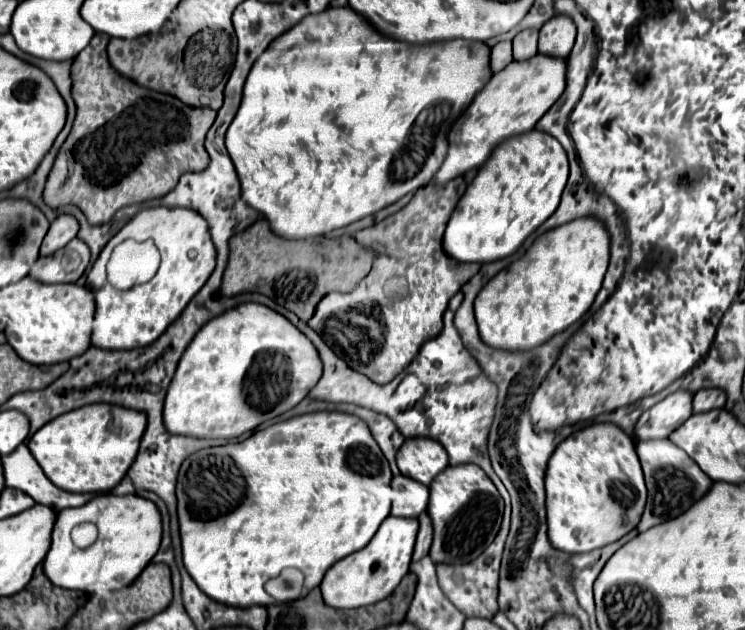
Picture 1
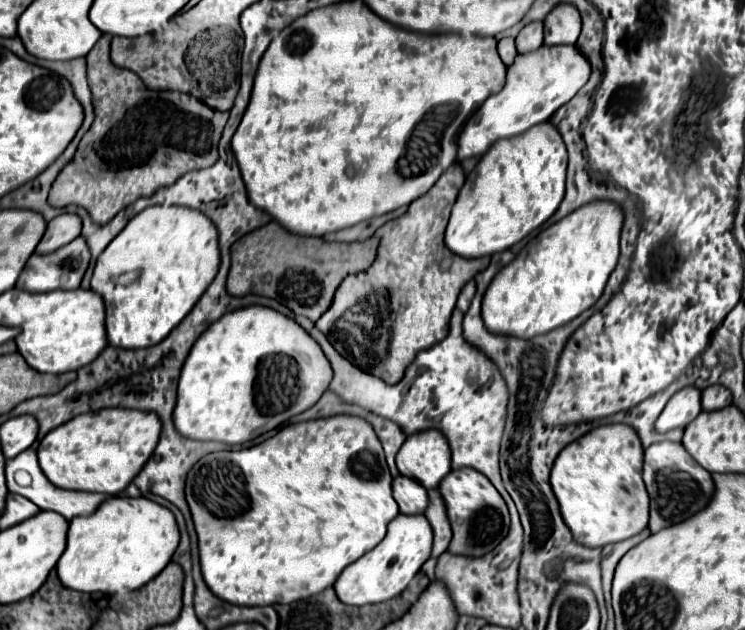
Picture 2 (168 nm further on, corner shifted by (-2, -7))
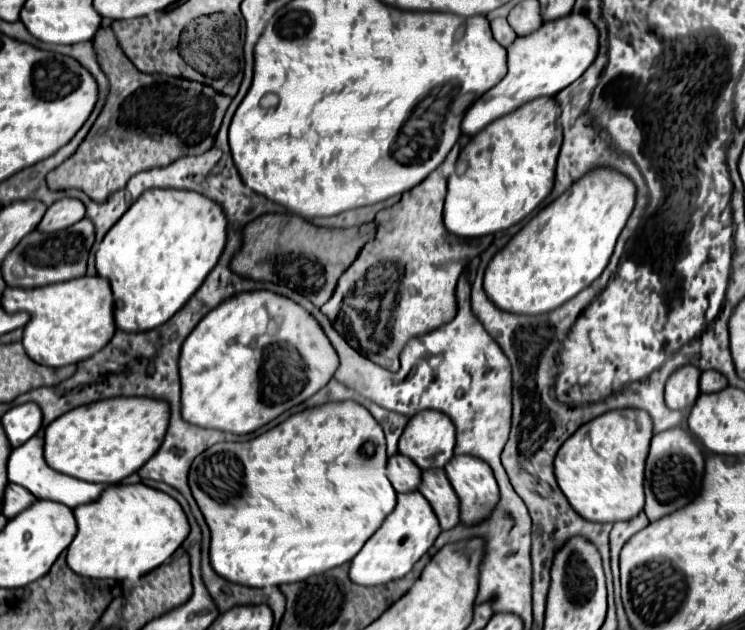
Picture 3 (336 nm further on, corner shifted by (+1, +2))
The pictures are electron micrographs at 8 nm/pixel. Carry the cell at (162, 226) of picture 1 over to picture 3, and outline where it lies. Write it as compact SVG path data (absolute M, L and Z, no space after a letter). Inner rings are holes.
M154 188L144 192L130 206L130 210L124 212L124 216L108 230L96 252L96 270L100 276L110 280L114 292L116 326L124 332L146 332L172 318L202 286L204 278L216 266L226 246L226 226L228 220L224 216L224 210L204 194L174 188Z

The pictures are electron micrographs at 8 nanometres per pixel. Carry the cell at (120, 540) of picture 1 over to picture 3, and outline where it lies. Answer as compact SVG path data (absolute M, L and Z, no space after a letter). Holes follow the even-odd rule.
M143 483L104 484L106 490L92 504L74 508L78 534L68 546L68 566L90 578L138 580L170 558L190 532L182 506L168 494Z

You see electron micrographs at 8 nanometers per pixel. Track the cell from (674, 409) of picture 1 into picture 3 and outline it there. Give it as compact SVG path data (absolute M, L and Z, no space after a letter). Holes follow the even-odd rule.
M682 366L674 370L666 382L666 406L672 410L688 410L700 396L700 370L696 366Z

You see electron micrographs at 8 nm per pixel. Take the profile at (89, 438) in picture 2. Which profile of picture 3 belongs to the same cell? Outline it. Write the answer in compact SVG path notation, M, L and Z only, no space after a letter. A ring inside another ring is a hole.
M106 398L74 408L46 428L44 458L56 472L86 482L118 484L138 472L160 448L170 420L170 408L154 398Z

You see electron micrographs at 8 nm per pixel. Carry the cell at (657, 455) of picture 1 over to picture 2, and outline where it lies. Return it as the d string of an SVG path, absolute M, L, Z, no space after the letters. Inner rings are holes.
M673 441L653 443L651 447L645 449L643 481L651 497L651 519L649 519L651 533L681 523L691 515L695 515L697 511L705 509L705 505L711 501L715 491L711 473L707 473L699 463L695 463L693 457L687 455L681 443L673 443Z

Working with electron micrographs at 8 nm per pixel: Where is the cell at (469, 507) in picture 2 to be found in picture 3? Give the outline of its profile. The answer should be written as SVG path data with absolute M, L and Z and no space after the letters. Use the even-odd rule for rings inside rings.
M454 456L446 464L446 474L460 498L460 522L476 524L488 518L500 500L492 468L474 456Z

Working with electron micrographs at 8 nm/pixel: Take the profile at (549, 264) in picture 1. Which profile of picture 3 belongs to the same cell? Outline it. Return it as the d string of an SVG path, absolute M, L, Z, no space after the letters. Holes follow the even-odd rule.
M594 168L588 176L582 176L580 180L576 180L576 184L572 184L572 188L564 192L564 196L544 206L490 260L486 274L484 274L484 290L488 298L498 308L506 312L514 312L514 314L544 314L544 312L558 308L566 300L574 298L580 290L592 284L606 268L614 252L614 244L622 228L626 226L628 216L634 210L634 204L636 204L636 184L632 184L628 176L624 176L622 172L614 168Z

